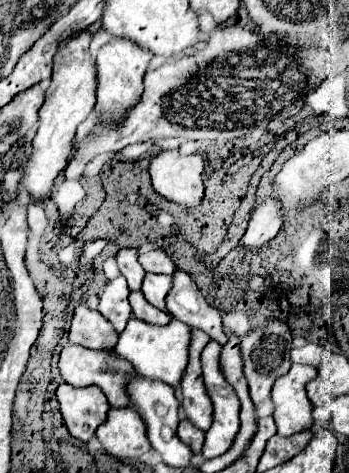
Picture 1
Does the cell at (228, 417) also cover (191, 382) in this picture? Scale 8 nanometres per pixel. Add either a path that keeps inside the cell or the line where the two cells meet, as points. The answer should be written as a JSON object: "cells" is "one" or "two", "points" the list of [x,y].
{"cells":"two","points":[[206,433],[212,424],[214,405],[212,405],[204,385],[200,355],[202,347],[205,347],[210,339]]}

